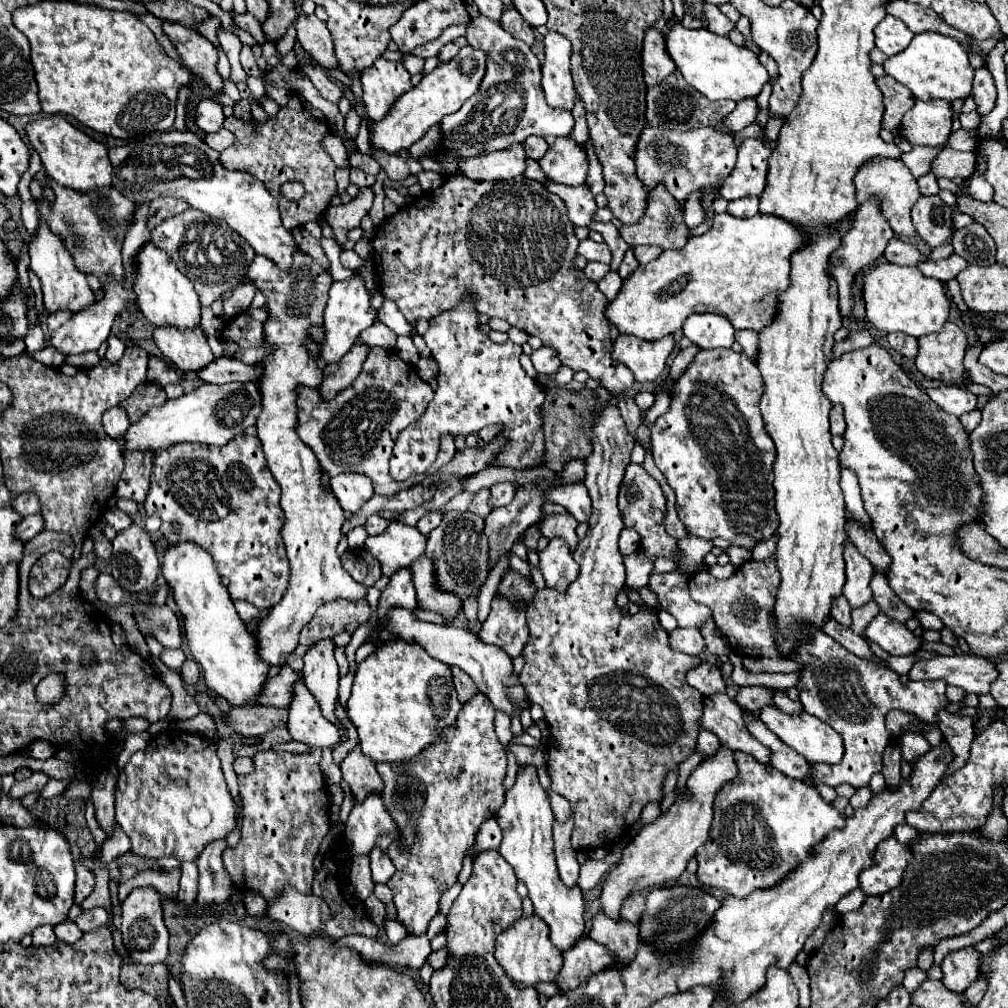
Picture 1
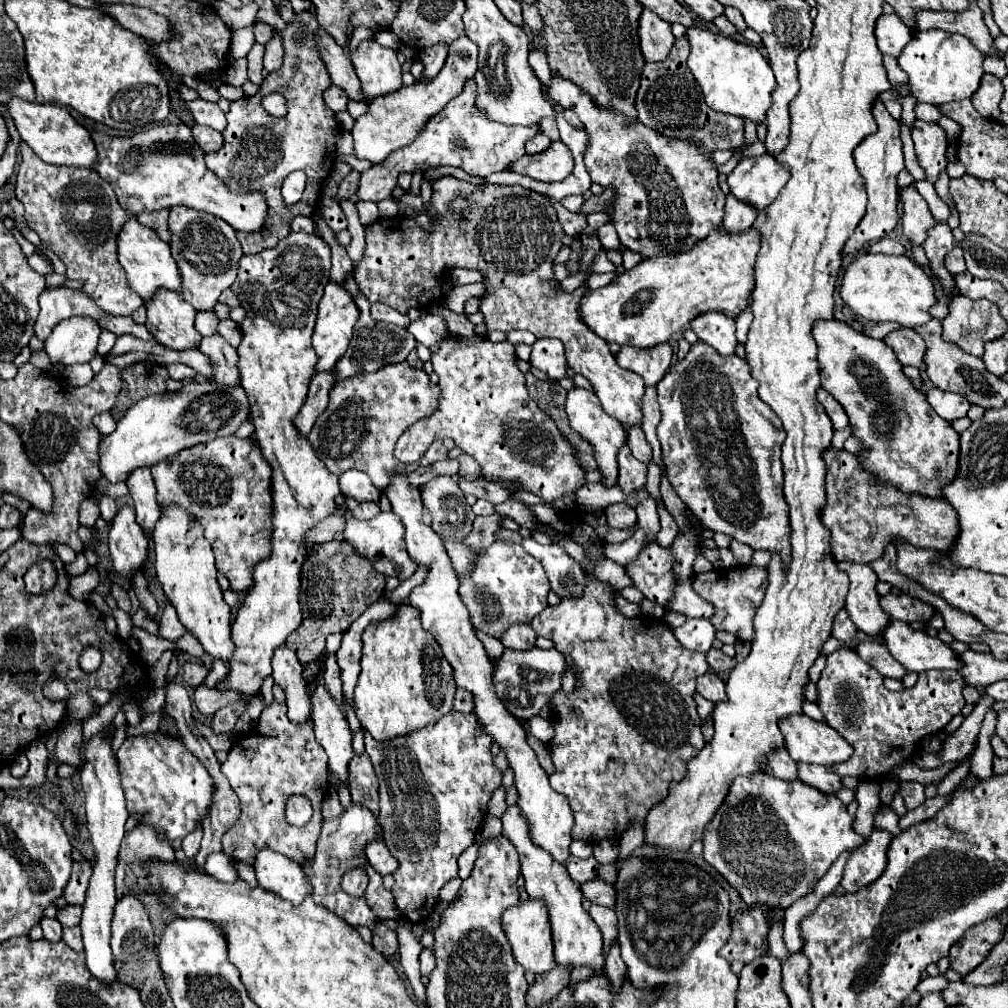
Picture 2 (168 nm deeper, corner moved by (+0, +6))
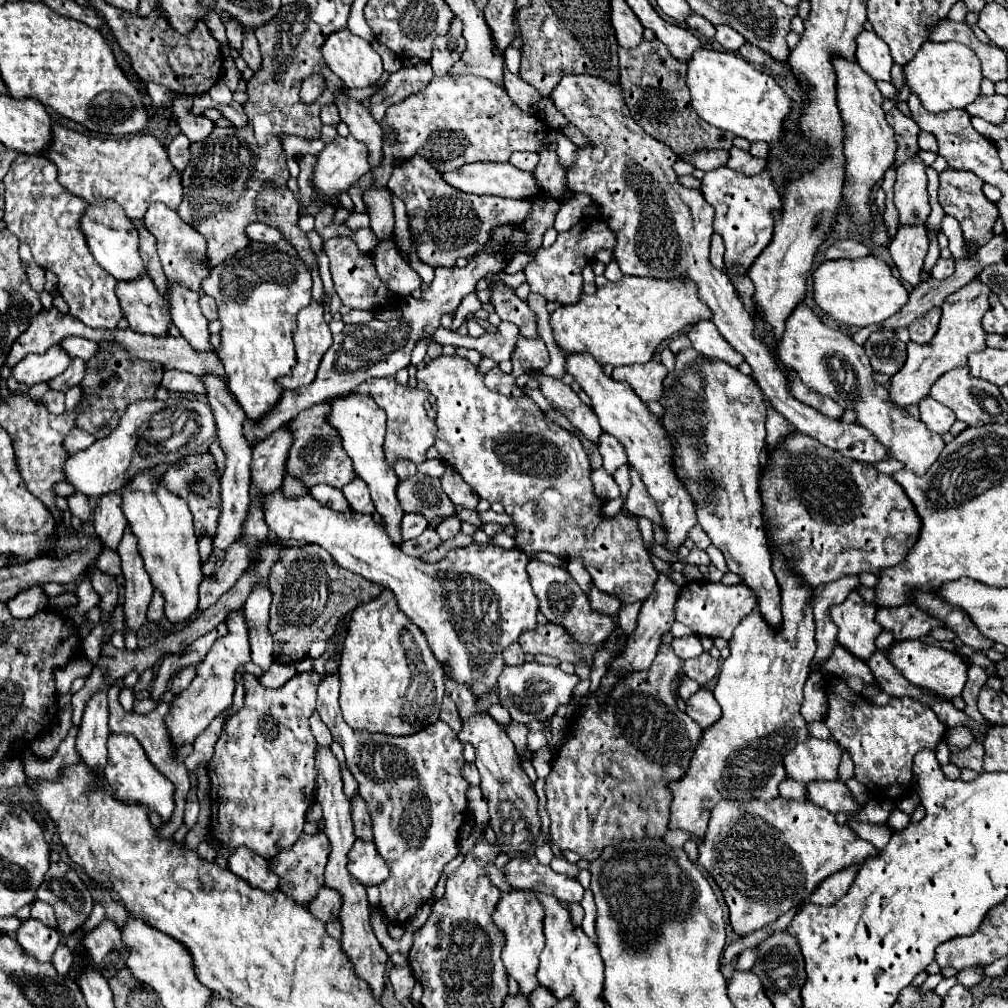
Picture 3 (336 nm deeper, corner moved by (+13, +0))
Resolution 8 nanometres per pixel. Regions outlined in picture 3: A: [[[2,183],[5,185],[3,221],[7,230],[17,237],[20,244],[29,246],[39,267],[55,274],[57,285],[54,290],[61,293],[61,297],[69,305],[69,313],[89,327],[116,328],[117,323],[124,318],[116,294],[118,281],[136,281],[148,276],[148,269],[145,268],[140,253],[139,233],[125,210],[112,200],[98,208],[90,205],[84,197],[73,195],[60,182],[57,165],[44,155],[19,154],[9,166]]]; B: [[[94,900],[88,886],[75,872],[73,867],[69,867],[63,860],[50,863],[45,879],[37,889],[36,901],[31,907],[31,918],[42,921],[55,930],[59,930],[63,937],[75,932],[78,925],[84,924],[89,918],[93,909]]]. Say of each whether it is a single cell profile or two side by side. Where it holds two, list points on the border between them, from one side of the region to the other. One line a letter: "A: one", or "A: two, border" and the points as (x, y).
A: two, border (90, 205), (81, 218), (80, 228), (85, 235), (88, 249), (94, 260), (118, 280)
B: two, border (36, 900), (44, 901), (54, 911), (58, 929)

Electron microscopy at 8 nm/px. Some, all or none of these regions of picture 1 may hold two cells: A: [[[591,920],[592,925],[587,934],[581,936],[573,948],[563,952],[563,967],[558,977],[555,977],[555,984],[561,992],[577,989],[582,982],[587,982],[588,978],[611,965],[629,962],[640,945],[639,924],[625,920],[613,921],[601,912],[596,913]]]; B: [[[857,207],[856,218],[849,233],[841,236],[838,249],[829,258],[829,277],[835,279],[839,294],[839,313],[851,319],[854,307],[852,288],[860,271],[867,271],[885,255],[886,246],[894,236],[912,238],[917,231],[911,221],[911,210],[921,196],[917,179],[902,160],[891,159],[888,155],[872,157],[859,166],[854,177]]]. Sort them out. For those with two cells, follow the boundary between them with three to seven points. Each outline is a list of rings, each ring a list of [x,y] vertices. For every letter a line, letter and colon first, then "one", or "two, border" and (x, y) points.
A: two, border (586, 934), (603, 944), (614, 955), (613, 964)
B: two, border (859, 205), (872, 198), (889, 227), (896, 234)

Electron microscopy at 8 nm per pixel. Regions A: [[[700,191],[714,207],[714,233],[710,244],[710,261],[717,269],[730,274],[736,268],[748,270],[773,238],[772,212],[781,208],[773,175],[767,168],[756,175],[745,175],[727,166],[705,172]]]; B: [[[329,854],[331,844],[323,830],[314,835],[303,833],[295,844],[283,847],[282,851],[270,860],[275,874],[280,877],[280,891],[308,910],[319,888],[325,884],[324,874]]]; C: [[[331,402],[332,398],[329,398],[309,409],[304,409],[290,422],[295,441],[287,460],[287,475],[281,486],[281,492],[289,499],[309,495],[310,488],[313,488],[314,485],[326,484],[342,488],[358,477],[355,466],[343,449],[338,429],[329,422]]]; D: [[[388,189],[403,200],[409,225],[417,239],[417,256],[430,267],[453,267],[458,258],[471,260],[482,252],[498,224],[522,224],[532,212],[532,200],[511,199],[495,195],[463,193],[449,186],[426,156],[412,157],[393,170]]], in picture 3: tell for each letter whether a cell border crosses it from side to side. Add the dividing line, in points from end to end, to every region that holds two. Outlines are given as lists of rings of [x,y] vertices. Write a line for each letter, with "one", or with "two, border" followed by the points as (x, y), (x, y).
A: two, border (714, 232), (724, 242), (724, 269)
B: one
C: two, border (287, 475), (298, 476), (310, 487)
D: one

